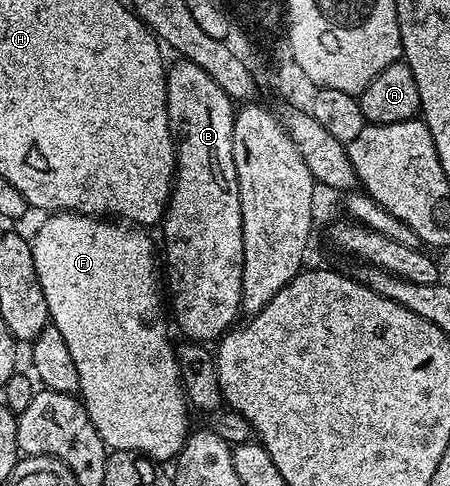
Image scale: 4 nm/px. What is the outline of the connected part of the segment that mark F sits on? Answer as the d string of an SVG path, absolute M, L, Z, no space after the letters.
M55 211L48 217L51 218L36 231L31 241L33 267L37 267L37 279L41 279L41 291L45 295L45 303L49 307L51 316L50 324L55 325L57 331L61 331L65 344L69 346L69 355L73 355L73 364L76 365L79 376L78 396L87 409L89 419L110 450L133 450L134 453L142 453L161 463L178 458L189 436L189 428L187 429L189 404L180 377L179 360L176 357L177 349L174 344L171 346L171 337L167 334L169 317L168 314L167 317L163 314L163 297L159 294L159 265L155 262L155 245L147 234L150 232L119 219L100 219L98 216L85 213Z

